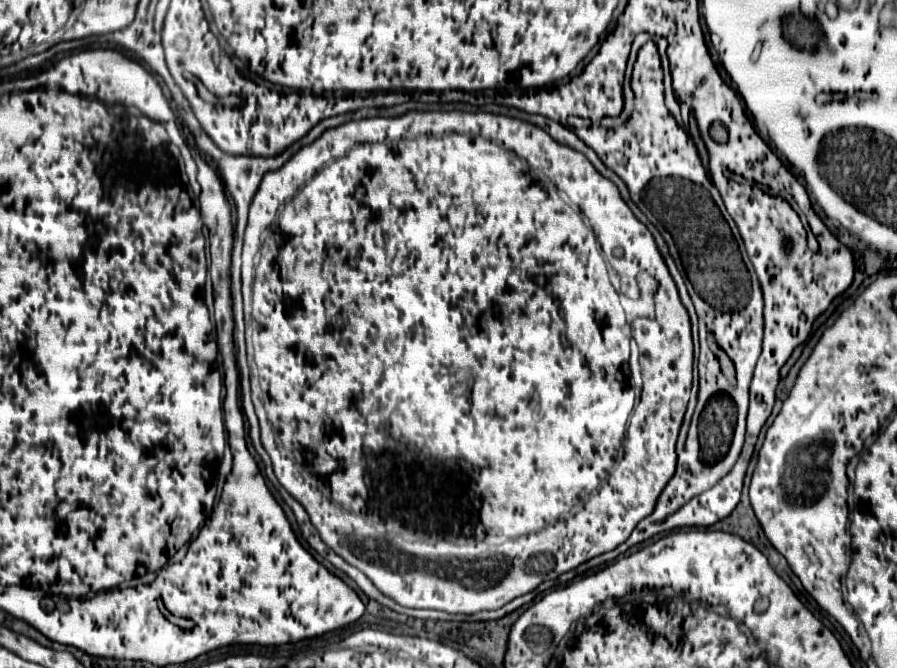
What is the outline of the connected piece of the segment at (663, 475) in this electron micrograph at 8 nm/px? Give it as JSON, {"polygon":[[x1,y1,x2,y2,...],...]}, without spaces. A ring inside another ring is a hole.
{"polygon":[[410,110,410,112,406,112,402,116,396,116,396,118,382,118,382,116,364,118,364,120,358,120,358,122,348,122,348,124,326,130,318,140,300,148,294,154,294,158,290,158,286,162,286,166,282,166,276,172,266,174,266,178,262,178,262,186,258,188,258,194,254,196,254,202,250,204,248,226,245,230,244,240,252,240,248,250,258,250,260,252,260,262,256,266,256,258,246,256,248,250,242,250,242,266,244,266,244,290,248,292,250,282,254,282,252,284,252,292,254,292,254,298,252,298,252,302,254,302,252,304,252,318,254,318,252,340,254,340,254,360,256,360,256,366,258,366,260,386,262,386,262,392,264,392,264,408,266,408,266,412,258,412,262,445,272,458,272,466,274,466,274,474,276,474,278,482,304,506,304,510,310,516,310,522,314,524,314,528,318,530,318,534,326,542,326,546,332,548,338,556,342,556,350,566,364,572,382,594,386,594,388,598,392,598,398,604,408,606,408,608,444,610,444,612,450,612,450,614,476,614,476,612,482,612,482,610,498,610,504,604,508,604,510,600,536,590,542,582,556,580,560,574,570,572,576,566,580,566,580,564,584,564,584,562,588,562,588,560,592,560,592,558,596,558,604,552,614,550,616,546,620,546,622,542,628,540,628,536,632,534,632,530,636,528,636,524,640,520,644,520,646,516,652,514,658,496,662,494,662,490,666,488,666,484,670,482,670,478,676,472,676,460,678,460,676,440,678,440,678,434,680,434,680,426,682,426,682,420,684,420,684,412,686,412,688,398,690,398,690,388,692,388,694,350,692,350,692,336,690,336,690,316,688,316,688,312,686,312,686,308,684,308,684,304,678,296,676,284,674,284,674,280,672,280,672,276,666,268,666,262,664,262,652,234,632,214,632,210,624,202,616,184,606,180,590,164,590,160,584,154,578,154,576,150,570,150,570,146,566,146,566,144,554,142,554,138,550,138,550,134,546,134,542,128,538,128,530,122,510,118,510,116,502,116,502,114,483,111,462,112,462,110,454,110,454,112],[640,272,648,272,658,280,658,292,654,296,656,310,654,310,654,316,652,317,628,317,626,298,638,299,640,297,640,288,638,288,638,274],[356,518,362,520,368,530,354,530,354,520]]}

